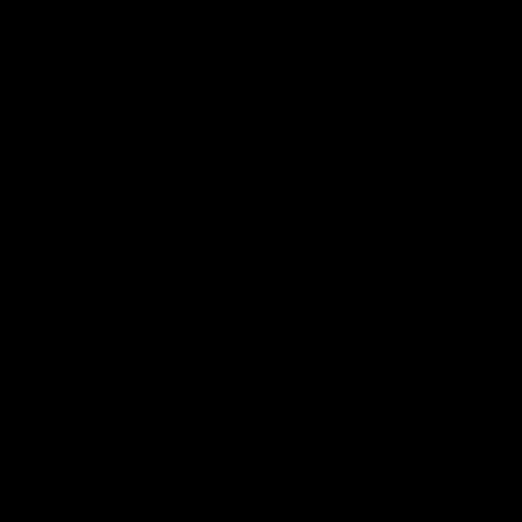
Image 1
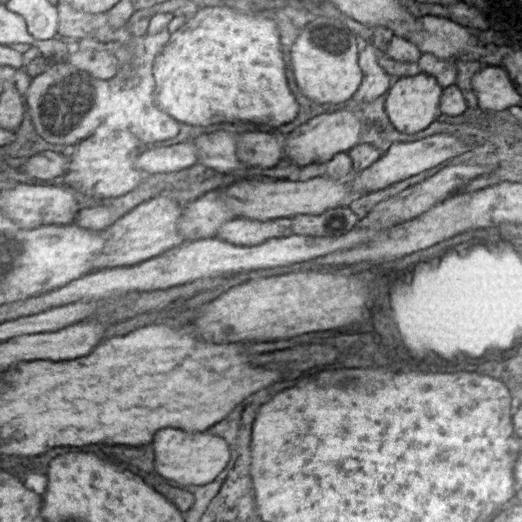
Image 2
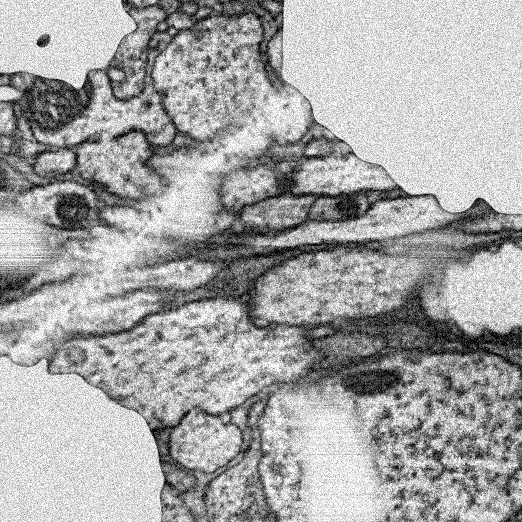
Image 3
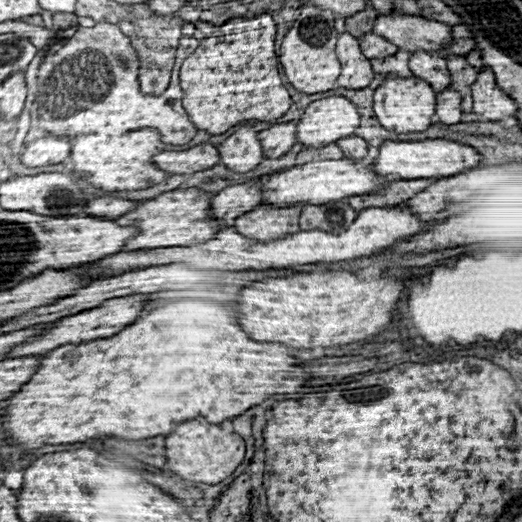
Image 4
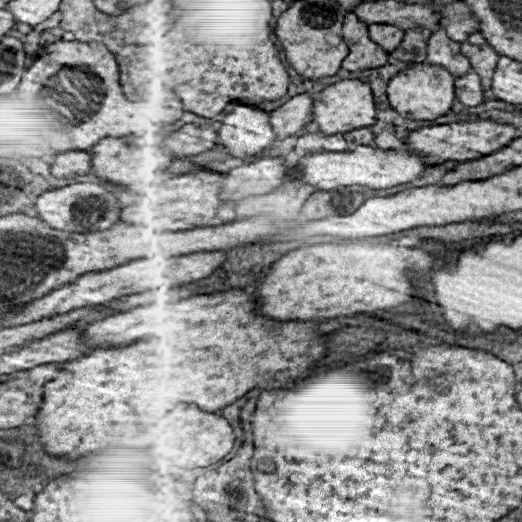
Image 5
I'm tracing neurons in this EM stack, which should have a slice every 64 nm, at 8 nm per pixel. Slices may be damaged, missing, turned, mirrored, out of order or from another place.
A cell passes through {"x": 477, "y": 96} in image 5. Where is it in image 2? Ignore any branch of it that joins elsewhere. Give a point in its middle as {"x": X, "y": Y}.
{"x": 452, "y": 103}

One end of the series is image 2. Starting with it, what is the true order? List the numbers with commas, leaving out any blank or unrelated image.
2, 4, 3, 5

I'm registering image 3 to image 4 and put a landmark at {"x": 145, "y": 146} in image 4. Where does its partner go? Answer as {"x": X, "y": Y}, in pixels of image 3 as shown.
{"x": 131, "y": 152}

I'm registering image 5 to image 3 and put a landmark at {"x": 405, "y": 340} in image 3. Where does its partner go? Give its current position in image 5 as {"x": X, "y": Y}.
{"x": 395, "y": 337}

